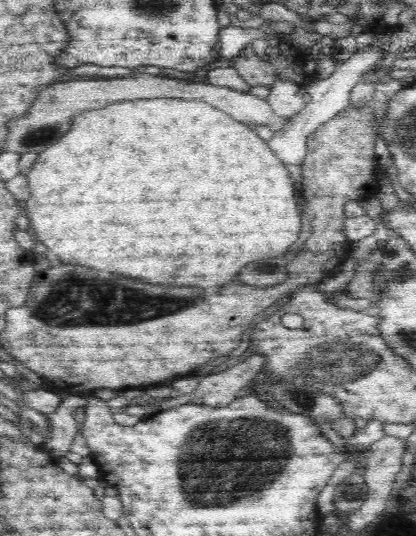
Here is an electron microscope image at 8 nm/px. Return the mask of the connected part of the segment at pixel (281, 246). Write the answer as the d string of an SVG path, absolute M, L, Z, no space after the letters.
M123 101L102 109L85 111L72 120L71 130L65 136L38 155L37 162L25 176L30 196L22 204L24 214L29 217L33 231L37 231L37 239L49 247L65 265L83 265L97 271L121 273L151 285L195 285L203 289L213 285L227 285L235 279L237 273L241 273L247 263L287 253L301 233L301 216L295 205L295 191L287 166L273 154L268 142L257 136L253 127L247 127L231 119L224 111L201 101Z

